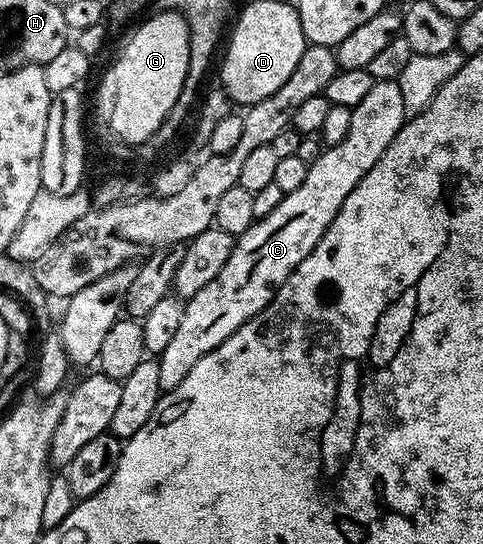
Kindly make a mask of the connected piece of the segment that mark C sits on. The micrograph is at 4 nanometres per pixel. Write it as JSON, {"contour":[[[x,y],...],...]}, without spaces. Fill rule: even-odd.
{"contour":[[[396,81],[373,84],[369,94],[366,95],[366,100],[352,107],[350,129],[347,130],[342,144],[329,146],[320,153],[318,160],[314,160],[314,164],[308,168],[306,180],[298,188],[285,194],[282,204],[278,204],[278,208],[274,208],[270,216],[256,219],[245,234],[239,235],[233,244],[230,258],[226,260],[218,276],[215,276],[214,280],[206,284],[193,298],[187,299],[182,324],[178,324],[178,332],[174,332],[174,340],[170,340],[170,344],[166,344],[166,348],[158,355],[158,384],[161,391],[167,392],[178,388],[186,372],[190,372],[190,368],[194,368],[194,364],[198,364],[198,360],[206,356],[206,352],[218,348],[218,344],[227,340],[243,322],[249,322],[257,312],[266,308],[266,304],[271,302],[276,294],[276,289],[291,276],[294,268],[298,268],[298,264],[302,264],[302,260],[306,260],[306,256],[310,256],[318,240],[322,240],[326,228],[342,208],[346,196],[350,196],[358,180],[362,180],[362,176],[366,176],[366,172],[370,172],[370,168],[378,164],[382,152],[390,148],[394,136],[398,136],[405,121],[402,92],[398,92]]]}

